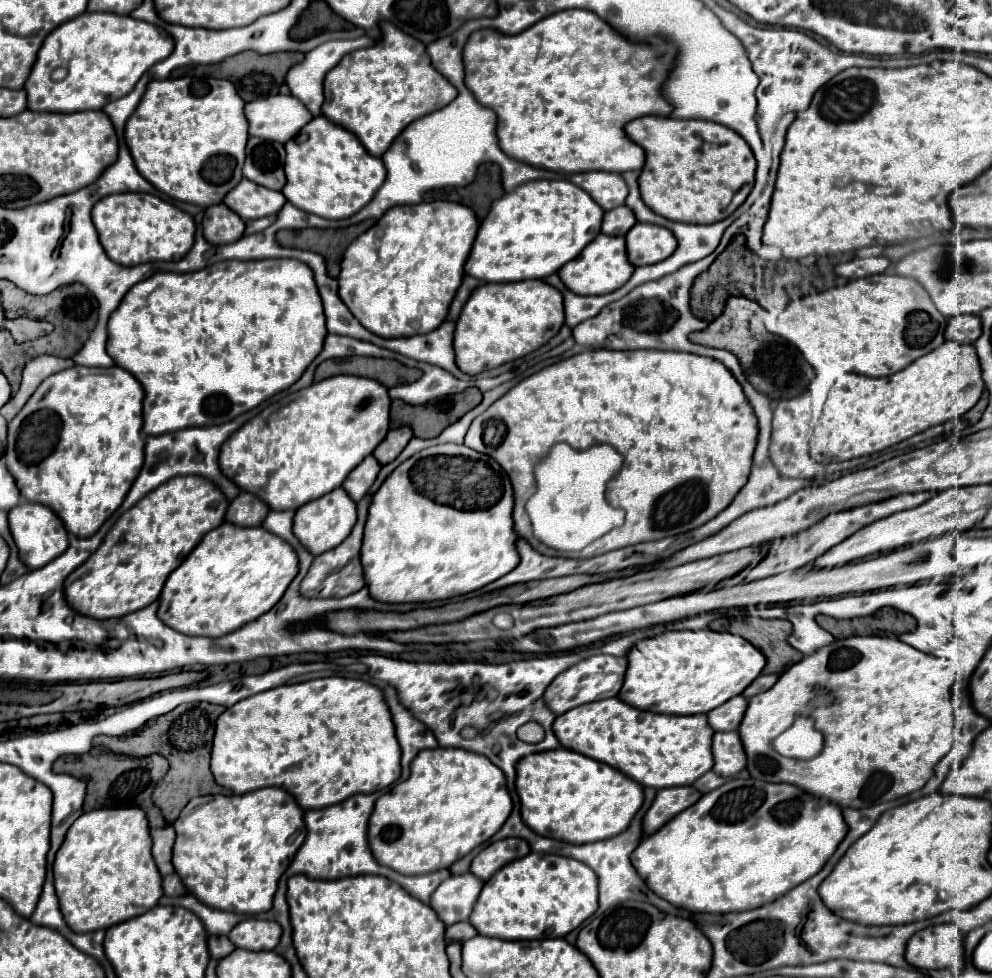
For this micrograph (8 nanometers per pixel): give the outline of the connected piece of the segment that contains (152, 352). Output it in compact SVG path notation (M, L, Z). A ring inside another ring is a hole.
M262 259L262 261L218 261L194 273L154 273L152 277L134 285L118 305L118 309L110 315L108 321L108 355L116 361L116 365L128 369L144 387L144 433L146 435L160 435L170 433L176 429L186 429L192 425L222 425L244 411L254 409L264 399L272 397L274 393L288 389L292 383L300 379L304 369L314 361L320 353L322 343L326 337L326 323L324 323L324 309L318 295L318 287L314 283L312 269L296 259Z

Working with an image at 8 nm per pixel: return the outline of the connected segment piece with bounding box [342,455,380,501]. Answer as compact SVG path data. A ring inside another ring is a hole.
M368 455L356 469L352 469L352 473L342 483L342 489L348 493L352 501L360 501L374 483L378 471L380 471L380 463L374 461L372 455Z

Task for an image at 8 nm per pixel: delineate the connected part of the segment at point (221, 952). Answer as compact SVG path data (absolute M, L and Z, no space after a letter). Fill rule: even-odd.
M208 937L208 951L210 951L210 957L212 959L224 959L228 953L234 951L234 945L228 937Z

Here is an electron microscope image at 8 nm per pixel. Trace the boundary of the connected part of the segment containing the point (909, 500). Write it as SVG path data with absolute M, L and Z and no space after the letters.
M932 491L930 493L906 493L906 495L896 495L894 499L888 499L888 501L870 503L870 505L862 505L862 507L856 507L856 509L848 509L848 511L840 511L840 513L828 515L824 521L812 525L810 529L800 531L800 533L790 535L790 537L784 537L784 545L776 545L776 553L772 553L772 557L768 557L768 561L762 561L756 569L752 569L752 573L744 573L744 577L736 577L736 581L722 581L720 585L716 585L712 589L722 589L722 587L728 587L728 585L736 585L736 583L748 583L748 581L756 581L760 577L770 577L772 573L798 569L798 567L802 567L806 563L812 563L814 559L824 555L828 549L832 549L834 545L842 543L844 539L848 539L856 531L860 531L862 527L866 527L866 525L870 525L870 523L874 523L878 519L884 519L884 517L888 517L892 513L914 509L914 507L922 505L924 501L928 501L934 495L936 493L932 493Z

